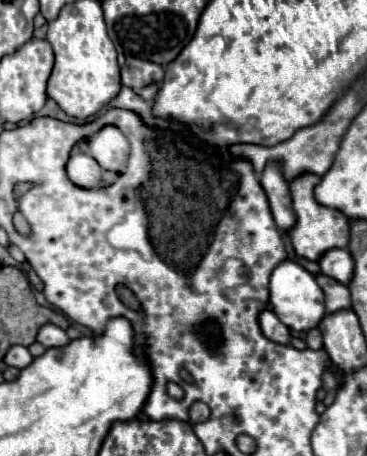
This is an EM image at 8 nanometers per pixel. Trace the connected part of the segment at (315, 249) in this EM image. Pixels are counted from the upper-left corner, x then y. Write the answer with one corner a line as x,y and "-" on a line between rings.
306,174
306,176
300,176
300,178
290,182
292,204
294,204
294,212
296,212
296,224
290,230
292,248
294,248
298,258
314,260
314,262
318,262
328,250
346,248
350,242
350,234
348,234
350,232
350,220
342,212
326,208
326,206
316,202
314,188
318,182
320,182
320,178
314,174

